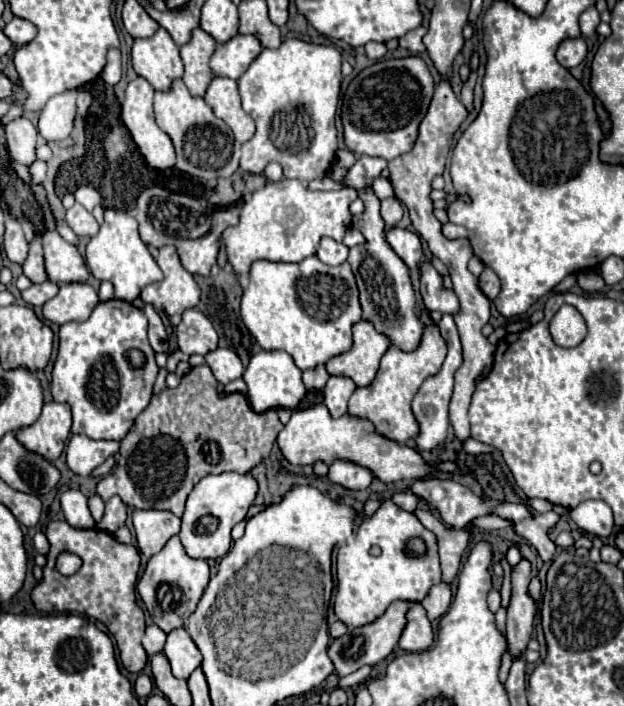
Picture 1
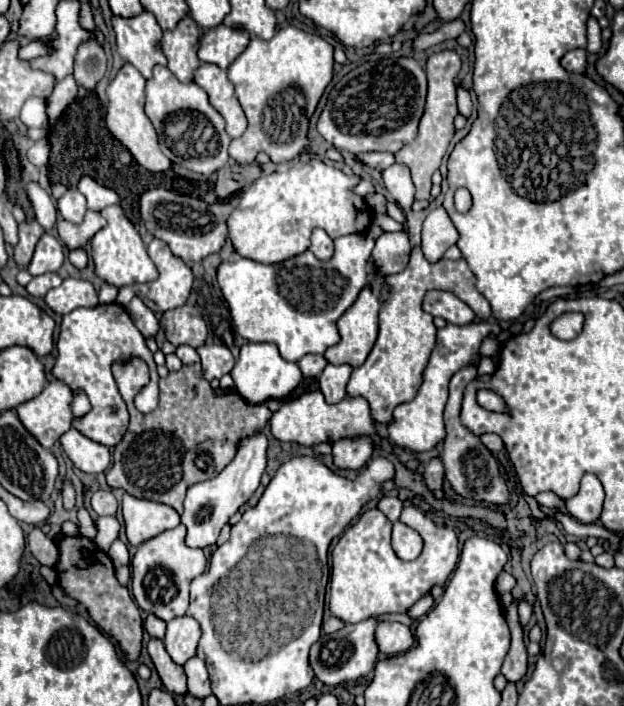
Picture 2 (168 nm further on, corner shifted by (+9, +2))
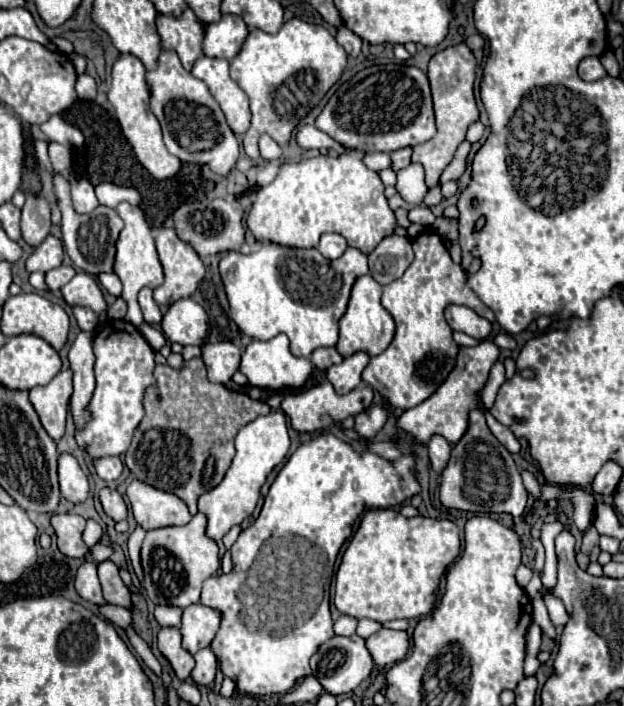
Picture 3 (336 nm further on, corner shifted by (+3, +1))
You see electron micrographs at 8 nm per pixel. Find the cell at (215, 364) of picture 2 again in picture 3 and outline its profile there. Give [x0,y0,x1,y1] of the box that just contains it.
[201,341,241,383]

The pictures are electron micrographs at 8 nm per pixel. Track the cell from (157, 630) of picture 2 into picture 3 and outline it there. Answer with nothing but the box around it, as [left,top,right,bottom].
[155,607,183,627]

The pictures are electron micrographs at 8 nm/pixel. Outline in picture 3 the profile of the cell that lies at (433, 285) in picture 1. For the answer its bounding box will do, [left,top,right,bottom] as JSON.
[445,305,493,341]

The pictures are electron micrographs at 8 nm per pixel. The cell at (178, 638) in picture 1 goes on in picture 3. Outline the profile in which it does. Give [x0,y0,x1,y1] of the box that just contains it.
[181,603,221,655]

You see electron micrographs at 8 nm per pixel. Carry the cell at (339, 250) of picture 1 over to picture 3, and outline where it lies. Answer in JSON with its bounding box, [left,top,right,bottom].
[317,233,347,259]

